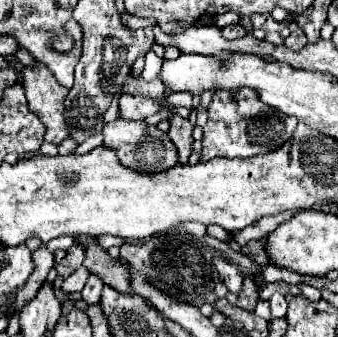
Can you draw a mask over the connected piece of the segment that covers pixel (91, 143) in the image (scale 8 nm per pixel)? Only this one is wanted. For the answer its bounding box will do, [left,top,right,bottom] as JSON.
[74,134,103,154]

